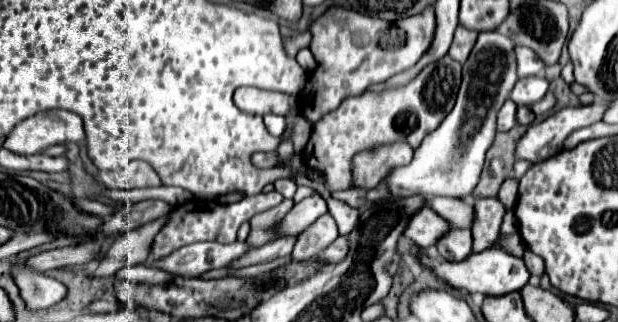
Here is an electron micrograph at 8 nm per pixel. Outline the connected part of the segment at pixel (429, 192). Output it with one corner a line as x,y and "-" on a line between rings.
481,32
479,34
477,44
471,50
471,56
463,64
463,82
461,82
461,90
457,94
455,108
441,122
441,126
437,130
433,130
421,142
421,146
415,150
415,158
411,160
411,164
395,168
385,178
385,186
387,186
391,196
423,196
423,198
453,196
453,198
467,198
473,192
473,188
479,182
481,170
483,170
485,152
489,150
489,146
495,140
497,112
499,112
499,108
503,106
503,102
507,100
511,88
517,82
517,64
515,64
515,52
513,52
513,48
515,48
515,44
507,36
503,36
499,32

